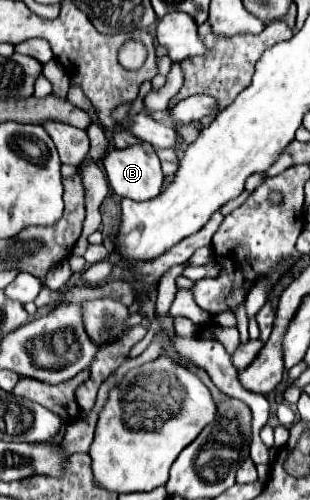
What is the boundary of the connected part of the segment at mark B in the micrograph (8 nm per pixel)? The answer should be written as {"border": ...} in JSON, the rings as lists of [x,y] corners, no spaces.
{"border":[[[137,143],[127,149],[113,149],[103,157],[103,167],[107,173],[107,181],[119,197],[129,197],[133,201],[147,201],[161,193],[163,173],[159,165],[159,157],[149,143]]]}

